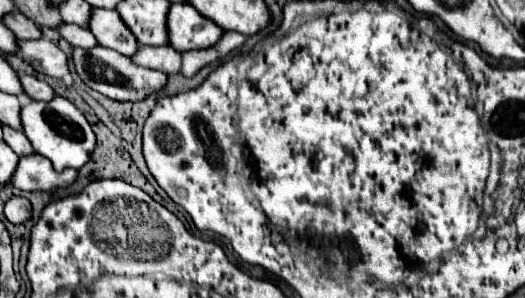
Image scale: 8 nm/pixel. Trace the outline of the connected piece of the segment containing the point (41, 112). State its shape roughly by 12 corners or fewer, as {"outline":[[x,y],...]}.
{"outline":[[62,96],[22,106],[22,128],[56,170],[82,168],[96,136]]}

